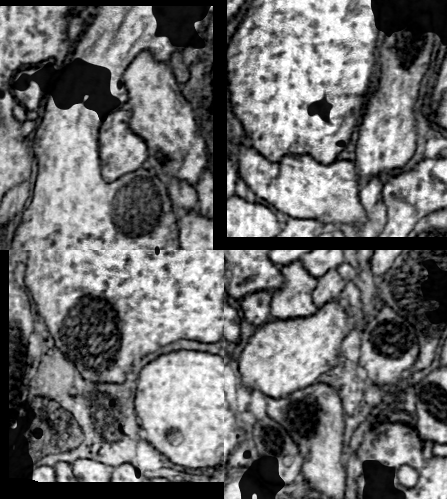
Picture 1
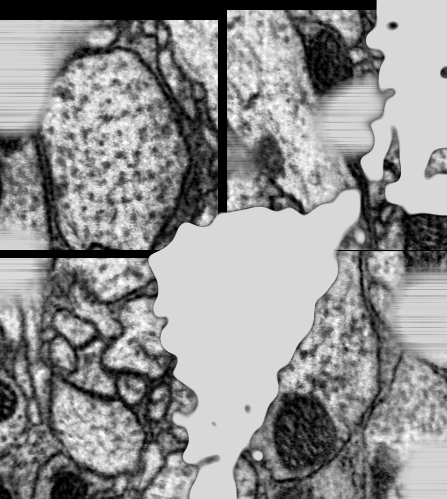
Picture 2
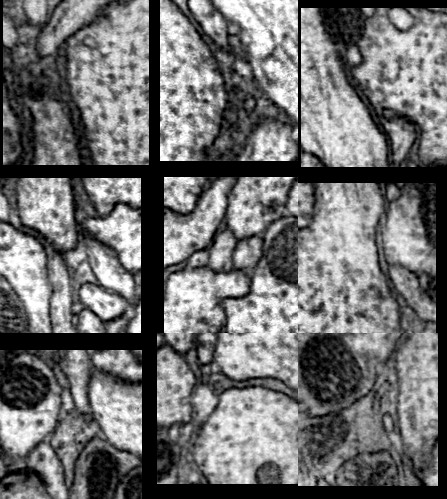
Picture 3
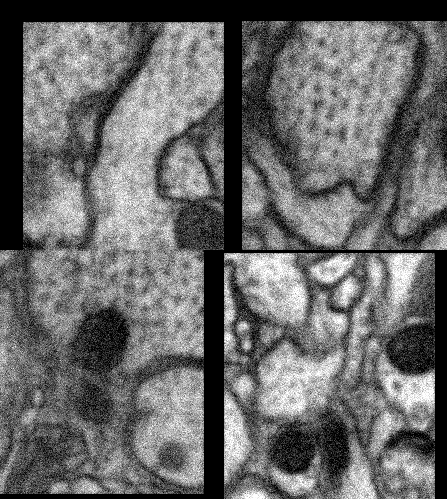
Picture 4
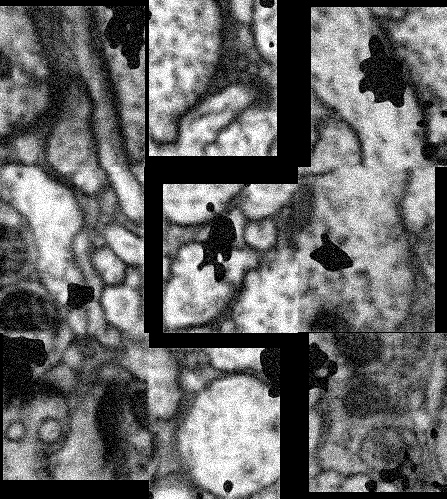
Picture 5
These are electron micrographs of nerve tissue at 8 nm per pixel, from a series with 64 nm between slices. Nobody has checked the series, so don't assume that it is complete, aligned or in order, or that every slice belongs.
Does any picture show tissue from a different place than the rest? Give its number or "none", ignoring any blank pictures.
none

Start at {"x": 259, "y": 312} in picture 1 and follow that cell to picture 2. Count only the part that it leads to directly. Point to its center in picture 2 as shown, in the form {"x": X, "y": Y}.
{"x": 131, "y": 388}

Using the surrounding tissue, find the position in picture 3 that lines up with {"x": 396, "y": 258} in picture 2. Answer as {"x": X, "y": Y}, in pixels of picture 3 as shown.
{"x": 410, "y": 223}

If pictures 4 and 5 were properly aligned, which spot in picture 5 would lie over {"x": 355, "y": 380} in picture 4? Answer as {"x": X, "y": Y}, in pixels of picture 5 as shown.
{"x": 99, "y": 333}

